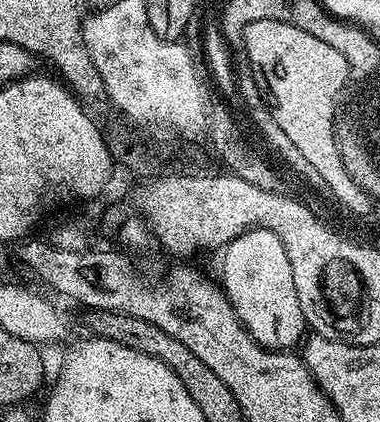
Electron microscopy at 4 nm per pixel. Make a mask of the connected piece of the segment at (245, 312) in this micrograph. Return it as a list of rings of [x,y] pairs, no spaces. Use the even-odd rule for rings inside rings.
[[[246,230],[240,236],[236,236],[236,240],[229,242],[221,254],[220,285],[226,292],[226,299],[232,304],[234,314],[242,321],[242,327],[267,350],[294,348],[298,341],[299,345],[308,327],[300,312],[300,300],[296,300],[296,284],[292,284],[292,264],[288,264],[288,252],[284,252],[280,236],[276,236],[276,232],[271,230]]]

